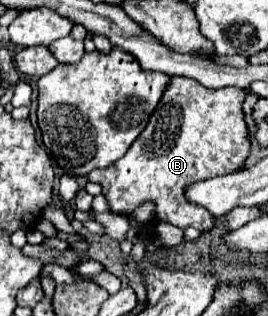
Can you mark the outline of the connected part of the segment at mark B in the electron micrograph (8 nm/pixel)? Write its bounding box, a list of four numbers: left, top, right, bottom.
[88,78,250,232]

